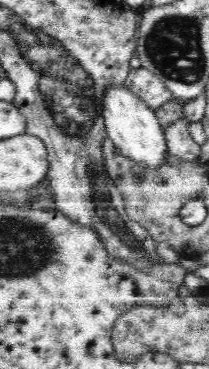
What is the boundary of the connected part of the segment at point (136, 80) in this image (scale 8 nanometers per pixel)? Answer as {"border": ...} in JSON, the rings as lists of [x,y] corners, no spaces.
{"border":[[[146,68],[132,69],[125,82],[125,87],[136,94],[152,110],[158,110],[164,103],[175,100],[172,92],[166,89],[164,82]]]}

